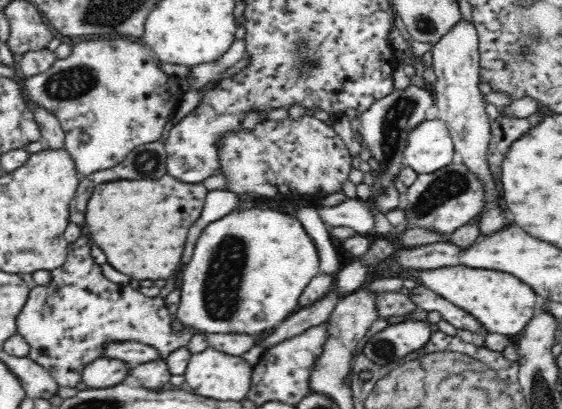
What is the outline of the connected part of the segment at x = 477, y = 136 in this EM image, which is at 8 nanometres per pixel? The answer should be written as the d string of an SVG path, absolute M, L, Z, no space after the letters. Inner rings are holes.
M461 18L442 40L433 45L433 64L435 75L437 75L437 84L431 89L434 103L438 108L438 118L445 122L451 133L455 153L461 154L463 164L467 165L467 169L477 173L479 179L485 183L487 206L479 214L476 222L481 227L481 235L488 235L501 229L501 226L505 226L507 220L503 218L501 209L497 207L497 201L495 201L497 190L493 179L491 179L486 159L491 141L491 123L489 116L485 113L486 103L483 101L483 94L478 89L478 84L481 82L479 77L479 42L478 30L474 23Z

